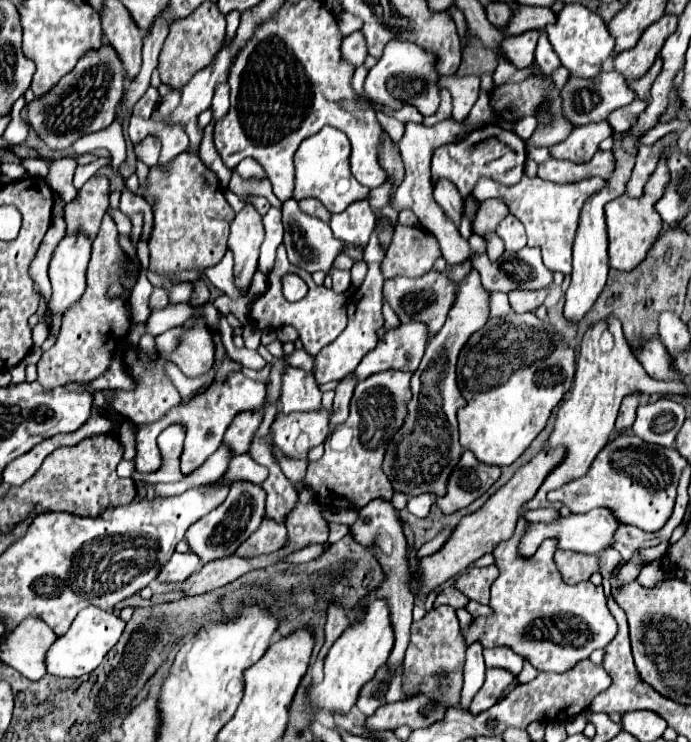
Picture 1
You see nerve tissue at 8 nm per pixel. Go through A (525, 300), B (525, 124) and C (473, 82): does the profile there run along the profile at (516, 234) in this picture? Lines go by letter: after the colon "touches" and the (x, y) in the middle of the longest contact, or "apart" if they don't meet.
A: apart
B: apart
C: apart

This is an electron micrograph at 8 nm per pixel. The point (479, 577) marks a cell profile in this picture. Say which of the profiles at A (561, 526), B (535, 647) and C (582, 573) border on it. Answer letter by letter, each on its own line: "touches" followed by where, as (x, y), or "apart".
A: apart
B: touches (492, 582)
C: apart

